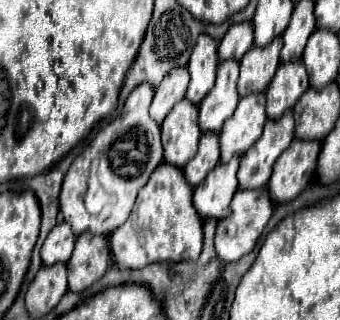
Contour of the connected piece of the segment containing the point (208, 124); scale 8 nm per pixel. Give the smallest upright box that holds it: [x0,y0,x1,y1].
[199,60,239,134]

